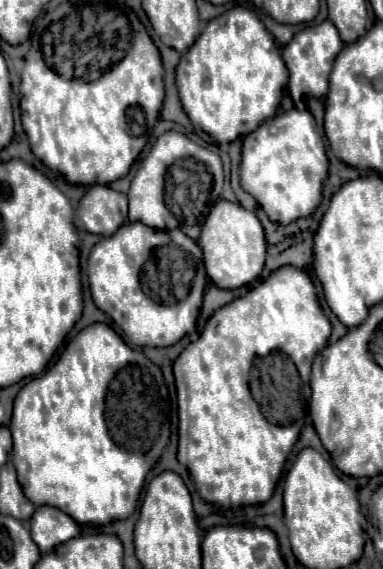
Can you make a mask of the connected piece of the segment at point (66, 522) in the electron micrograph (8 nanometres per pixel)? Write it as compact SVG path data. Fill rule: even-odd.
M49 505L37 507L29 525L31 525L31 537L41 549L41 553L51 553L57 545L81 533L79 525L67 513Z

